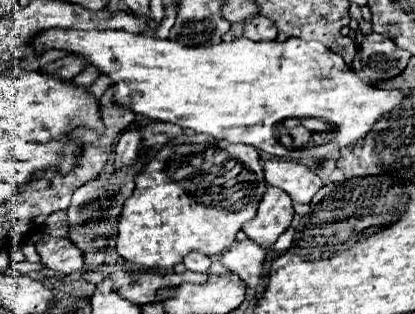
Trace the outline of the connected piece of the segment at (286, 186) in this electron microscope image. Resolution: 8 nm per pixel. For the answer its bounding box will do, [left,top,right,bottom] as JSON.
[264,159,324,203]

